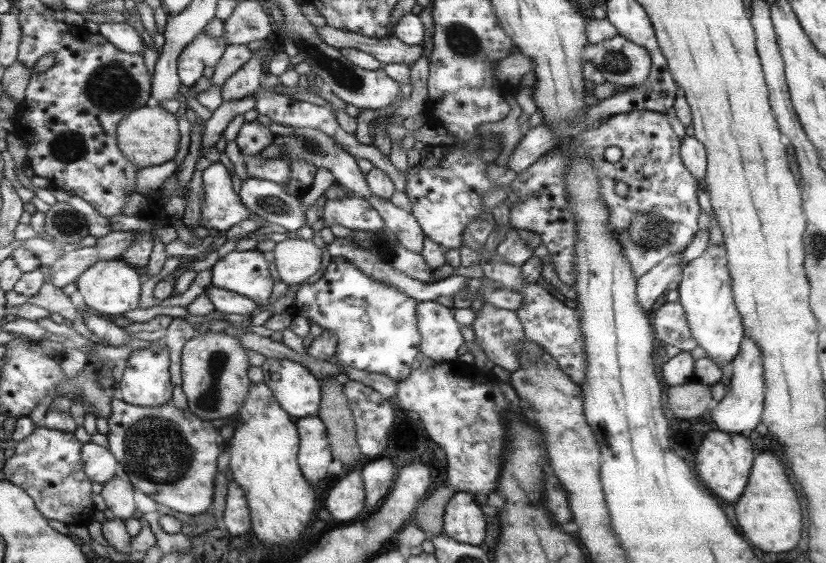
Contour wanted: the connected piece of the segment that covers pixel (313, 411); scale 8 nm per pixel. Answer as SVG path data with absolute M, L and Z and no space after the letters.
M267 358L261 367L264 374L263 383L269 385L276 394L282 408L285 408L285 411L290 413L290 416L296 416L301 419L318 414L321 402L320 380L305 366L288 359Z

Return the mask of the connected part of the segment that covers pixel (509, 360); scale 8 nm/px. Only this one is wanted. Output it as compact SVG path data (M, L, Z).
M483 304L482 308L478 311L474 310L474 313L475 319L470 325L476 334L474 342L482 347L487 358L492 360L495 365L501 366L510 372L520 369L520 363L518 363L520 351L518 351L518 347L525 342L525 332L518 314L515 311L490 306L490 304Z

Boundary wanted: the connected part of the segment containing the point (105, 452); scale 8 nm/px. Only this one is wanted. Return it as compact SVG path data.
M94 442L85 444L83 459L86 472L92 478L93 482L104 485L118 476L119 460L112 452L112 449L110 449L110 446L106 448Z

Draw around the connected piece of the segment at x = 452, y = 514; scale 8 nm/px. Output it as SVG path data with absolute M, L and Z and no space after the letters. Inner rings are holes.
M457 492L452 495L444 515L443 532L464 544L480 546L484 542L484 538L486 538L486 520L484 520L484 514L482 514L480 506L474 502L473 494Z

